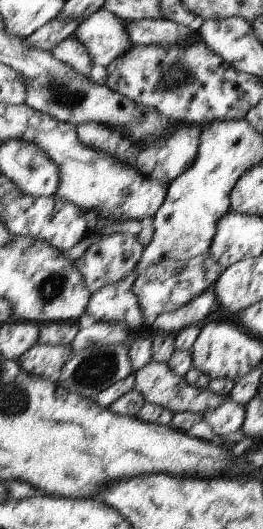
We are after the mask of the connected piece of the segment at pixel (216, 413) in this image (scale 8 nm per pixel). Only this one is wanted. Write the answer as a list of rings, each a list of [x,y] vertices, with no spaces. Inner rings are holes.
[[[227,399],[220,406],[202,413],[202,420],[210,426],[214,436],[228,436],[241,428],[244,420],[244,405]]]

